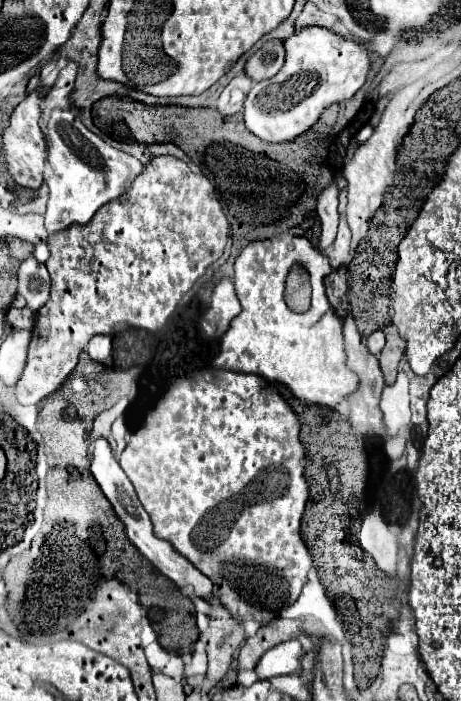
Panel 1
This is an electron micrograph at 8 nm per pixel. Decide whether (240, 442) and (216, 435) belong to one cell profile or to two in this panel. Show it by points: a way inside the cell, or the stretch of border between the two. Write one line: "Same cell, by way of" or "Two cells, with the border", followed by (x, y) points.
Same cell, by way of (239, 443)

